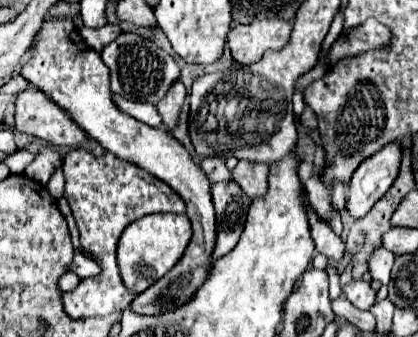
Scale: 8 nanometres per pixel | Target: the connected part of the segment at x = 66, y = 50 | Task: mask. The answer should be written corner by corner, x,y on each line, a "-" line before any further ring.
46,16
42,28
34,36
30,50
32,50
32,60
28,60
22,66
20,76
24,76
32,86
50,96
62,110
66,110
66,114
70,114
70,118
106,152
112,152
122,160
138,164
152,176
166,182
188,204
188,218
194,230
190,246
186,248
180,262
164,278
154,282
150,288
146,288
132,300
130,310
152,316
184,306
188,298
194,296
194,290
198,290
198,286
206,282
206,274
210,274
212,266
216,214
212,206
210,180
206,178
206,174
202,174
202,168
194,164
190,152
174,136
170,136
166,128
146,126
144,122
138,122
136,118
122,114
122,110
114,106
108,68
104,66
100,54
94,48
88,48
78,30
74,32
74,24
70,18

